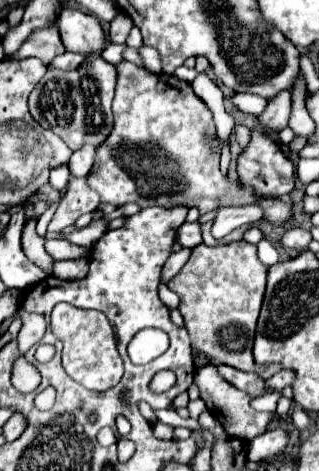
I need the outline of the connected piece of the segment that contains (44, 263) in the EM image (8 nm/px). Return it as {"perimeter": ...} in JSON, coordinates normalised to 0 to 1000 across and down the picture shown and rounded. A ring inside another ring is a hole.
{"perimeter":[[[97,463],[97,467],[78,471],[72,505],[66,505],[66,527],[72,527],[78,544],[85,544],[97,556],[110,556],[129,573],[141,573],[147,582],[160,582],[166,548],[141,535],[135,510],[122,510],[122,497],[110,493],[110,480],[116,480],[116,463]]]}

